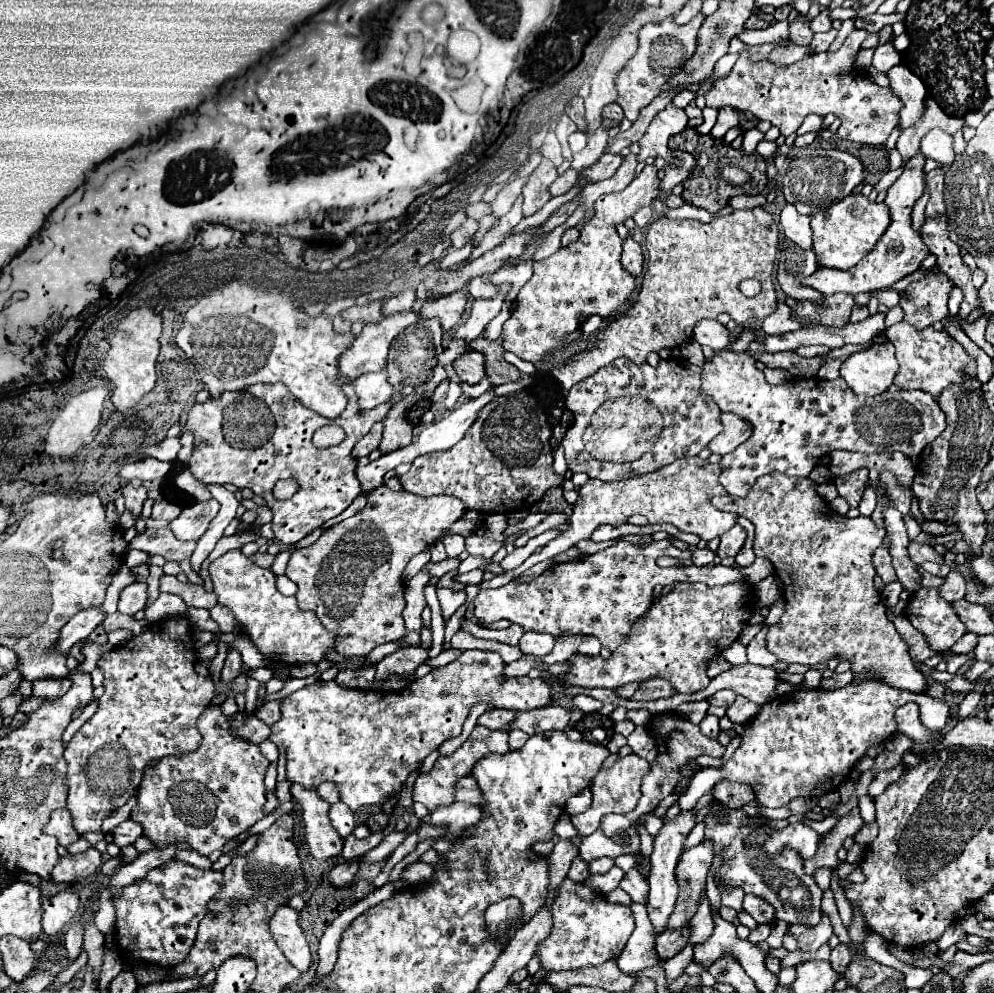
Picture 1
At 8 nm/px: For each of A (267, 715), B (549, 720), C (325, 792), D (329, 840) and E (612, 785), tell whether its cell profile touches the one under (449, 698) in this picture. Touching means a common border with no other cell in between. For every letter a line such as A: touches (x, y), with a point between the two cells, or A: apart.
A: touches (280, 713)
B: touches (533, 709)
C: touches (335, 786)
D: touches (304, 786)
E: apart

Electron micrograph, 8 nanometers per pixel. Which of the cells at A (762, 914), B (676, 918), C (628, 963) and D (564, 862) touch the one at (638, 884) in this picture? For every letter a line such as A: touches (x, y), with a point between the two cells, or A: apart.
A: apart
B: apart
C: touches (638, 902)
D: apart

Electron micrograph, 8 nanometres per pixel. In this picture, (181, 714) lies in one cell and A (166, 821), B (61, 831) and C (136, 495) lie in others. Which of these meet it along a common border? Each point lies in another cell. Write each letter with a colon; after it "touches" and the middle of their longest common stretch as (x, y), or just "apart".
A: touches (178, 754)
B: touches (72, 822)
C: apart

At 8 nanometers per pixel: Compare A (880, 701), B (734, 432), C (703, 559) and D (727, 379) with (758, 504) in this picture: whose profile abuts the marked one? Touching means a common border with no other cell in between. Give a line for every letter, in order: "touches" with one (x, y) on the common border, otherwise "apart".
A: touches (891, 685)
B: apart
C: apart
D: touches (763, 475)

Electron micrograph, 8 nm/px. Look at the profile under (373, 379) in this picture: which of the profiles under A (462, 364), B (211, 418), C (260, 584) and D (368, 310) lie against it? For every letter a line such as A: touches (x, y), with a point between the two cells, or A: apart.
A: apart
B: touches (358, 402)
C: apart
D: apart

